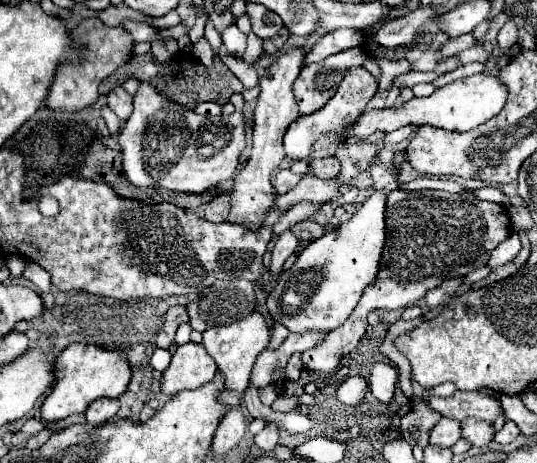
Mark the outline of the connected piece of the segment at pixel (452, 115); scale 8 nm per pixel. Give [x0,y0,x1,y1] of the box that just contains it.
[347,72,507,138]

